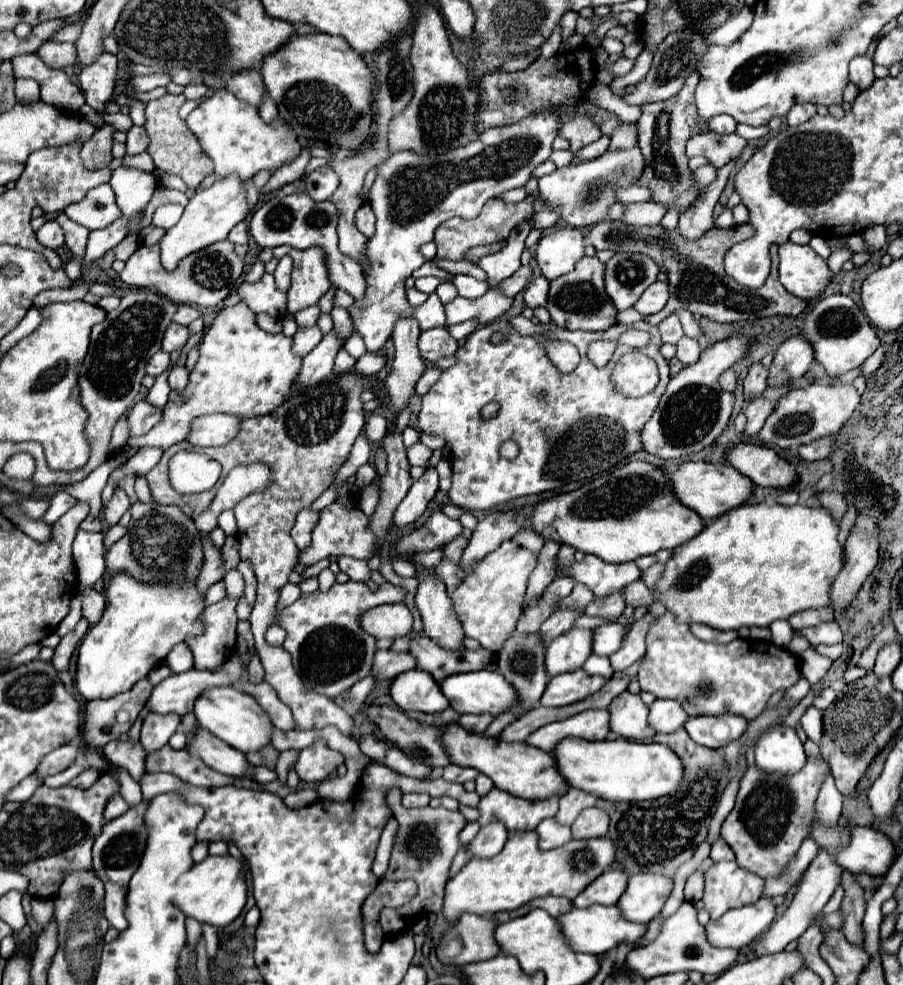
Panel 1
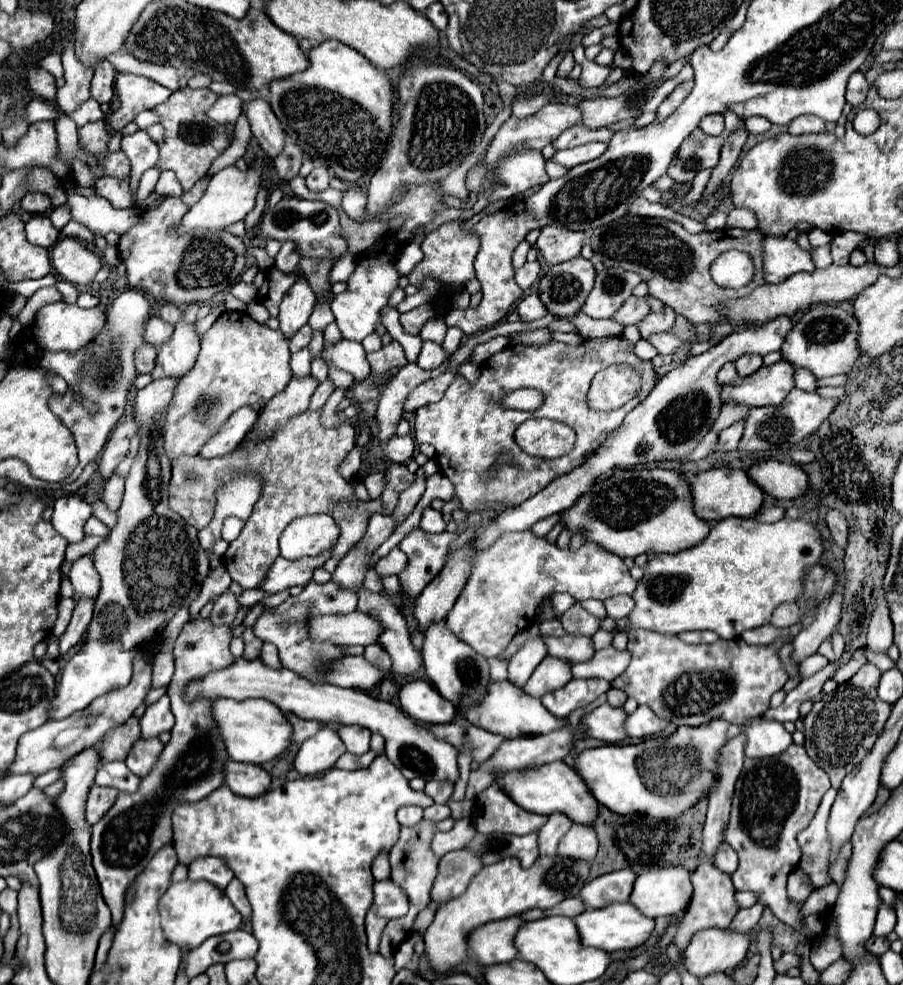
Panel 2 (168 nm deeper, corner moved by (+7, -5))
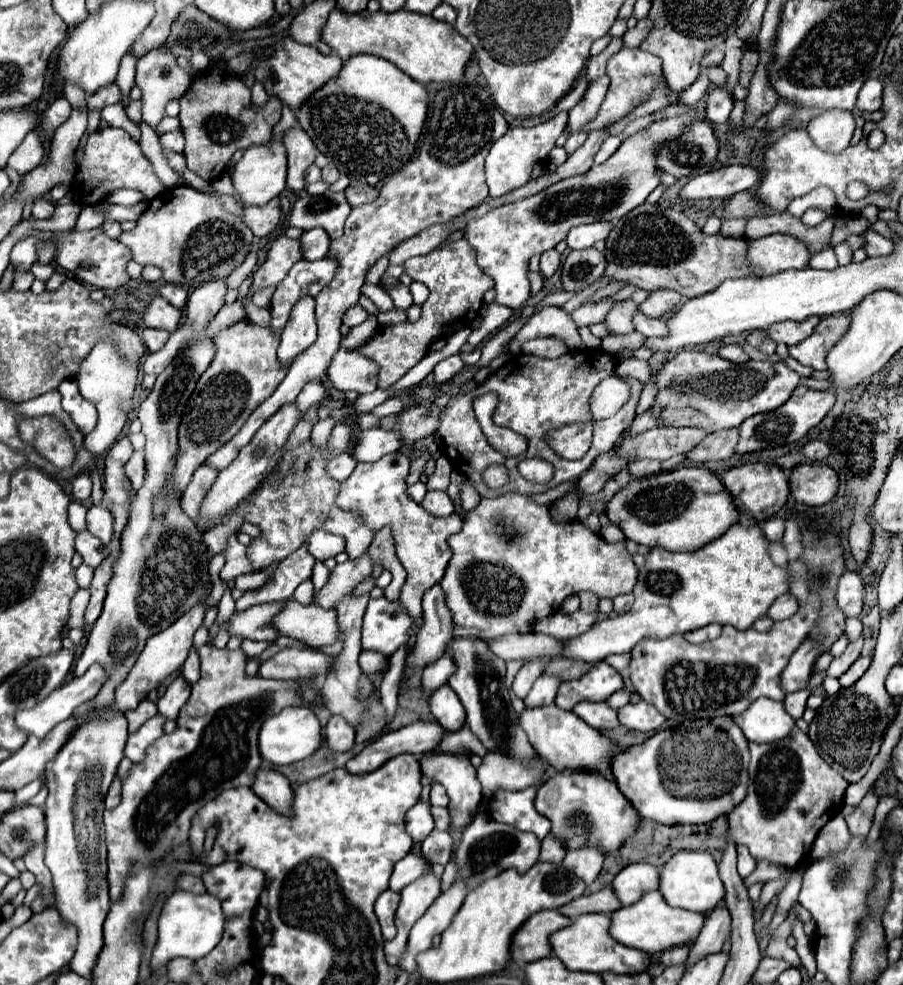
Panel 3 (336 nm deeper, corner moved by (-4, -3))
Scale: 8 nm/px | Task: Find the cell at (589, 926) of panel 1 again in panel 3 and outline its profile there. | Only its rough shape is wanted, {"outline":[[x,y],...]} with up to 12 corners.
{"outline":[[661,892],[613,912],[609,932],[657,954],[691,944],[703,912],[669,906]]}

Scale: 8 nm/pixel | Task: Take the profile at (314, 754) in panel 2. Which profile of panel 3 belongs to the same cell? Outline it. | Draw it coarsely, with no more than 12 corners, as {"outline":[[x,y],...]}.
{"outline":[[331,716],[325,742],[333,752],[353,748],[355,728],[341,716]]}

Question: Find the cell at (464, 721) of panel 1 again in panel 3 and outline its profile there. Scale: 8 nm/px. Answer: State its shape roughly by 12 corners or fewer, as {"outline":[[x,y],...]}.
{"outline":[[415,722],[369,742],[345,764],[349,774],[377,770],[397,754],[429,752],[445,730]]}

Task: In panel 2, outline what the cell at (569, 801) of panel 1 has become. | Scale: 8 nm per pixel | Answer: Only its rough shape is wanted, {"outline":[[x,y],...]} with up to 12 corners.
{"outline":[[556,812],[538,832],[540,854],[552,856],[572,820]]}

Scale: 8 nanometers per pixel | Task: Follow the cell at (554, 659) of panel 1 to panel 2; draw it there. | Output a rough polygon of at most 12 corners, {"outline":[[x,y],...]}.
{"outline":[[570,662],[538,664],[524,690],[534,698],[572,680]]}

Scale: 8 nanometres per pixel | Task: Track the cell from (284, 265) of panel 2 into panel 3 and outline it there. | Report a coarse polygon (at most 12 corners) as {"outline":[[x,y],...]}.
{"outline":[[325,230],[303,232],[301,250],[305,260],[325,258],[331,240]]}

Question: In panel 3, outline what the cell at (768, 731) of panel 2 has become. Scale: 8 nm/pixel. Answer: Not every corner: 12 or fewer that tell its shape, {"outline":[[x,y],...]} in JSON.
{"outline":[[759,698],[733,720],[751,742],[795,726],[783,702]]}

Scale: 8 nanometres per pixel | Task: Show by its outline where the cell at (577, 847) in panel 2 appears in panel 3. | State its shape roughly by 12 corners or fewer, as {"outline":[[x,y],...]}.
{"outline":[[595,848],[569,850],[563,864],[591,886],[603,866]]}

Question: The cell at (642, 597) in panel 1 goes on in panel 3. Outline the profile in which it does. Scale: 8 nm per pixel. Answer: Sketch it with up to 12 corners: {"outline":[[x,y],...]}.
{"outline":[[633,594],[613,598],[615,614],[625,614],[633,606]]}

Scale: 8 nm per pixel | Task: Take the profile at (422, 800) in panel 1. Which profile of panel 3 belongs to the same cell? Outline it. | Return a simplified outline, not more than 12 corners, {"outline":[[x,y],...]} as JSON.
{"outline":[[417,802],[405,816],[413,842],[423,842],[433,830],[429,804]]}

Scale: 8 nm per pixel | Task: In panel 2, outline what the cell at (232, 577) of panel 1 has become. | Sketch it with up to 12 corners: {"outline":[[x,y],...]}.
{"outline":[[226,590],[214,602],[210,620],[228,624],[238,608],[232,590]]}

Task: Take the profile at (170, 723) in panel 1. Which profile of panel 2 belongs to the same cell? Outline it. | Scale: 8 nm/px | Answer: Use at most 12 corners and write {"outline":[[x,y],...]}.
{"outline":[[168,696],[148,706],[140,718],[142,738],[170,732],[174,716]]}

